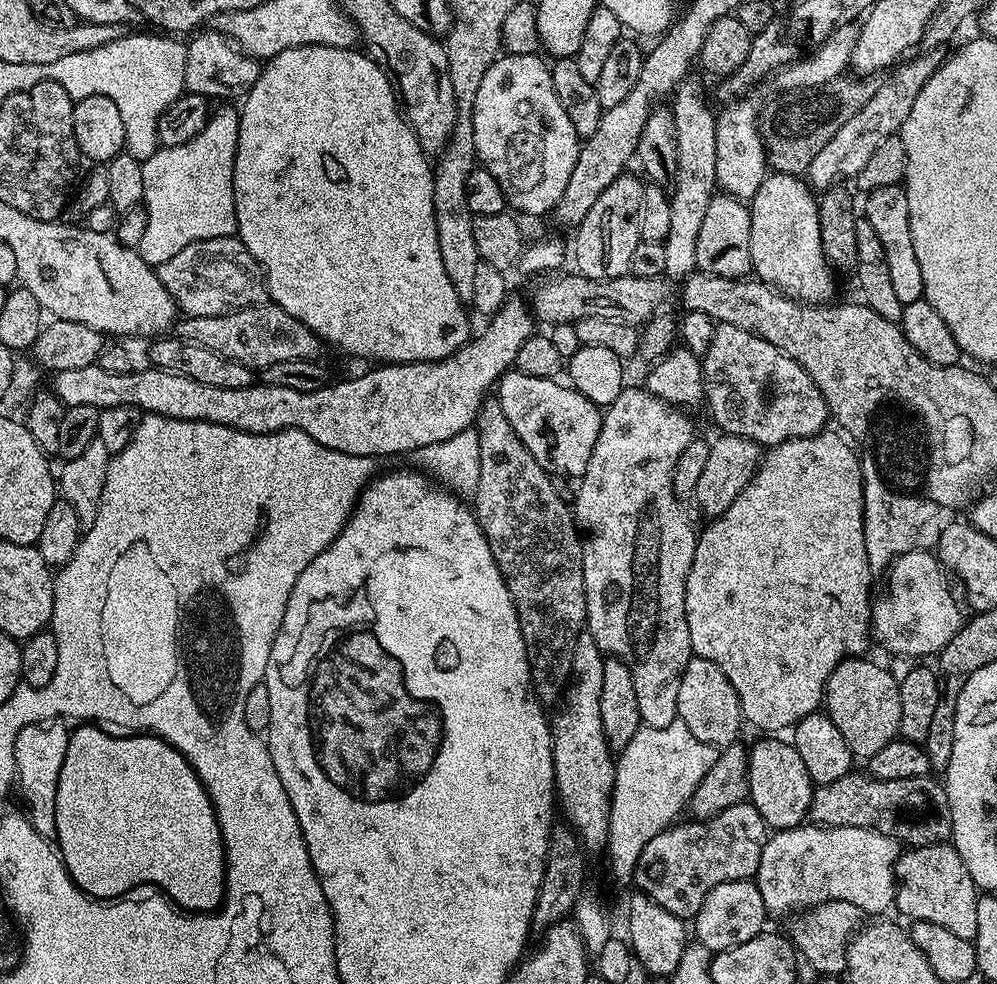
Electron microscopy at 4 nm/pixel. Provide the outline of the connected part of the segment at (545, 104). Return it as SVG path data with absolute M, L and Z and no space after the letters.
M530 54L501 55L490 70L486 70L472 111L477 161L498 178L505 201L517 213L525 212L528 216L540 216L555 209L558 198L562 198L562 190L566 190L566 182L570 182L582 143L574 126L570 126L570 118L566 118L566 110L562 110L562 102L558 102L558 94L554 94L552 69L540 59L539 55Z

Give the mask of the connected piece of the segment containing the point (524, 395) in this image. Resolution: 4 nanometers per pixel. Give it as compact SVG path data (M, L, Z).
M516 372L514 378L516 389L512 392L512 401L507 401L504 413L526 450L530 450L553 477L583 476L594 442L598 442L601 409L567 383L559 384L559 379L534 378L521 372Z

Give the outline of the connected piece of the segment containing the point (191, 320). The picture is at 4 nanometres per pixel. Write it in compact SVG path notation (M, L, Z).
M271 302L256 304L252 308L239 308L226 314L213 316L184 316L175 325L175 335L186 342L195 342L198 346L206 346L206 350L214 350L227 360L237 360L253 370L263 370L274 362L298 362L314 360L321 354L322 341L294 314L286 314L278 305Z

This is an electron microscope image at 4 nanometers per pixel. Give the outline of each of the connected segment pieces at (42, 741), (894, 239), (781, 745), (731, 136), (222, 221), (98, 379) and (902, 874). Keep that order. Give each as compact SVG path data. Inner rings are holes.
M63 719L43 720L34 722L30 726L22 726L18 730L18 738L14 738L14 758L16 759L16 779L15 783L20 784L20 796L28 803L26 815L31 820L33 826L39 830L46 838L55 833L55 799L58 793L58 778L62 771L62 762L66 756L66 748L70 733Z
M903 183L894 186L881 186L879 190L867 193L862 200L862 216L874 226L878 239L882 242L882 250L886 250L886 262L890 265L890 279L898 297L898 302L909 304L918 302L924 295L922 270L918 266L918 258L914 254L914 238L910 238L910 210L906 202L906 190Z
M760 738L756 745L751 745L748 748L748 800L758 810L758 814L762 814L764 823L768 825L769 829L779 830L782 828L798 828L801 824L809 819L808 811L810 810L810 802L812 801L812 793L814 785L810 774L806 774L806 765L802 763L802 757L798 755L798 750L787 739L784 738Z
M737 98L727 105L716 117L716 141L718 142L718 158L716 159L716 183L718 185L719 191L721 193L727 194L729 196L735 196L737 200L742 200L745 202L751 201L754 194L758 194L758 186L762 186L764 177L769 175L770 169L768 166L768 155L764 152L764 143L760 137L760 110L761 105L759 103L755 104L754 101L748 100L749 98Z
M235 107L220 108L209 115L206 126L194 138L190 138L190 142L182 142L182 146L163 146L157 147L157 152L153 156L144 156L142 160L142 186L144 187L143 206L148 212L148 221L146 222L146 230L148 233L142 238L138 249L141 256L145 257L149 264L155 266L166 262L166 258L170 258L174 254L178 254L180 248L190 246L199 240L209 240L210 238L222 238L223 236L236 236L236 203L234 202L234 158L236 157L236 143L238 142L238 130L240 129L240 114Z
M515 298L505 300L487 324L488 329L480 340L469 339L463 348L441 360L431 360L428 364L372 366L361 376L352 376L337 384L335 381L313 392L263 382L254 382L242 390L226 390L170 374L161 368L148 366L145 372L111 372L99 363L55 373L50 388L65 408L94 406L103 410L126 406L144 414L175 420L206 420L256 434L298 428L310 434L314 442L348 456L381 458L396 456L399 452L416 454L426 446L446 442L446 438L454 438L454 434L462 434L475 425L480 407L489 395L488 387L515 365L522 342L534 334L531 307Z
M951 843L931 844L921 848L909 847L901 851L896 861L895 911L909 916L909 921L934 922L958 938L975 941L978 934L978 902L980 896L966 862L956 853Z

